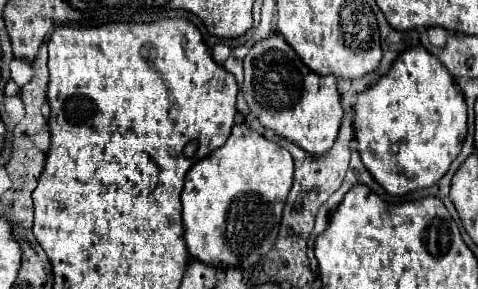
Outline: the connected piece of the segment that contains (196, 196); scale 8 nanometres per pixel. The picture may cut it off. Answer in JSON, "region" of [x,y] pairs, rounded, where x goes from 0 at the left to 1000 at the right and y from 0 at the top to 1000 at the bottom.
{"region":[[[492,429],[479,484],[441,540],[416,554],[387,609],[379,706],[383,706],[383,830],[391,844],[395,886],[425,913],[500,934],[517,934],[529,913],[538,913],[542,893],[571,865],[575,851],[588,775],[588,734],[609,657],[609,637],[613,637],[609,533],[571,484],[559,484],[542,457],[525,450],[517,429]]]}

